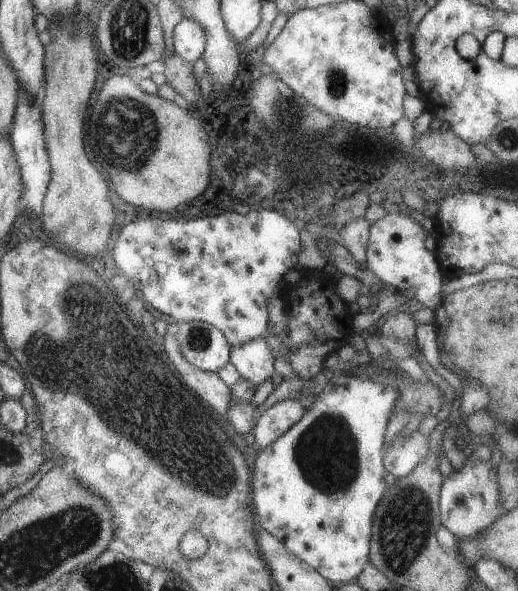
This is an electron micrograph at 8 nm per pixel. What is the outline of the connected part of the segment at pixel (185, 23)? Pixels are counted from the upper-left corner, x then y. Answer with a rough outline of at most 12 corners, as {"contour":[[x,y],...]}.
{"contour":[[183,17],[174,26],[174,52],[184,62],[201,58],[206,32]]}

